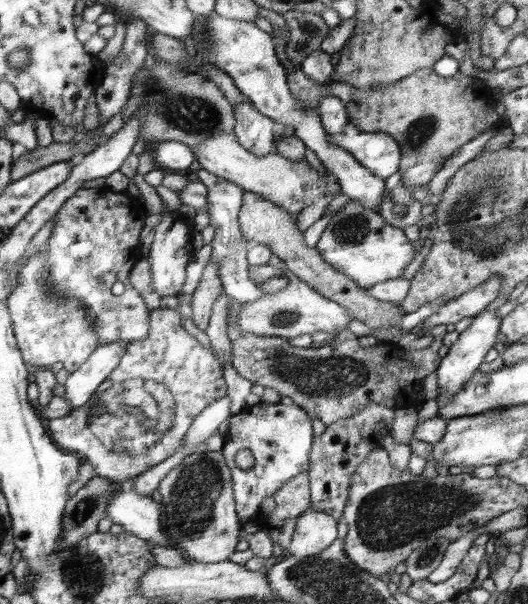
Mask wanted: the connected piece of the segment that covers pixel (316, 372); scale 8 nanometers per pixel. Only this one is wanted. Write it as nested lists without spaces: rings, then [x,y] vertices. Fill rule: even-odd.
[[[232,300],[229,305],[229,313],[227,313],[227,333],[232,343],[233,368],[253,384],[277,390],[284,400],[303,407],[310,415],[320,418],[326,427],[354,415],[371,402],[378,403],[378,405],[383,404],[385,408],[393,411],[398,408],[419,410],[422,403],[426,402],[423,397],[425,378],[429,373],[436,371],[442,358],[438,350],[442,345],[442,337],[446,334],[444,325],[422,330],[427,331],[428,335],[433,335],[432,343],[423,349],[405,350],[394,342],[384,341],[365,348],[359,344],[357,335],[349,329],[339,331],[333,341],[325,346],[307,348],[295,347],[287,338],[263,337],[263,335],[253,335],[253,333],[241,331],[237,327],[239,310],[241,310],[241,303]]]

